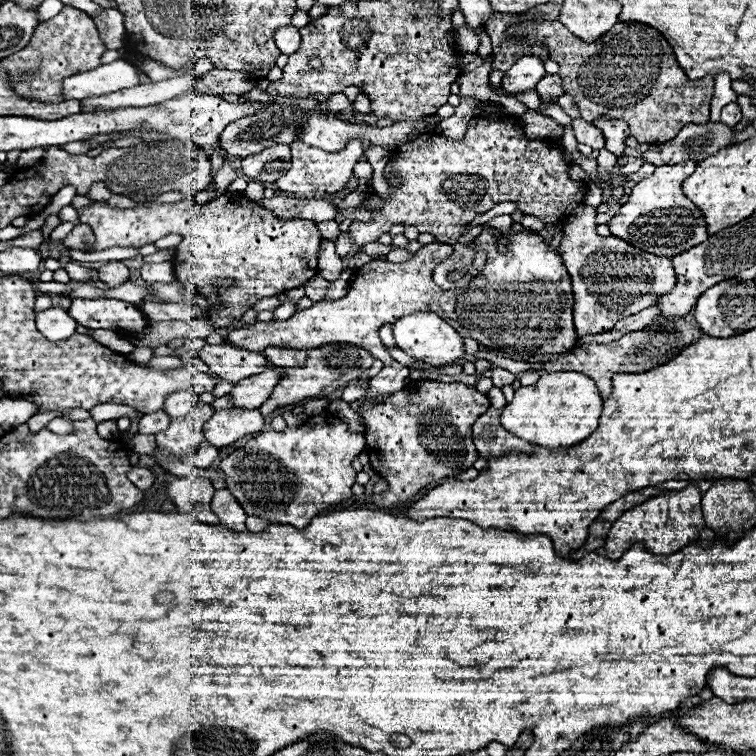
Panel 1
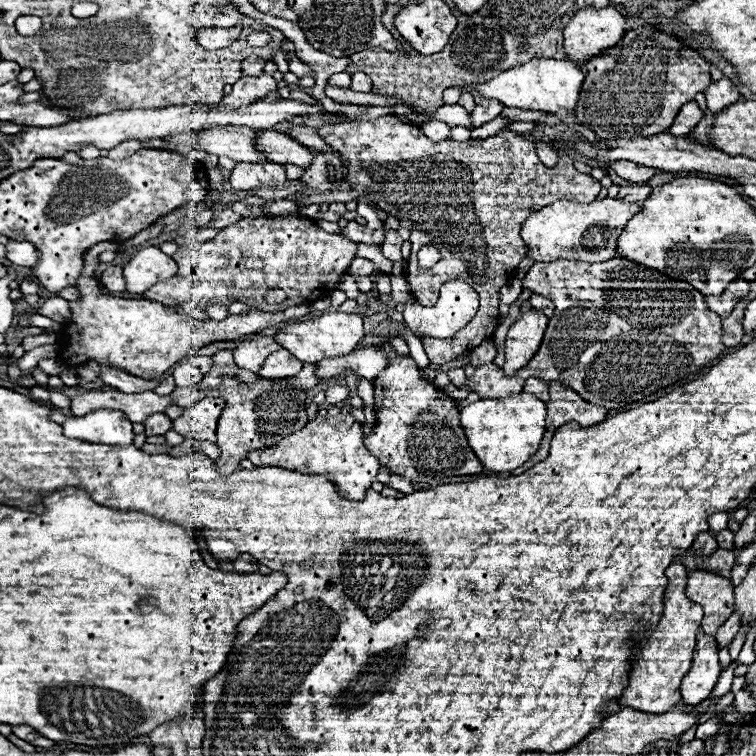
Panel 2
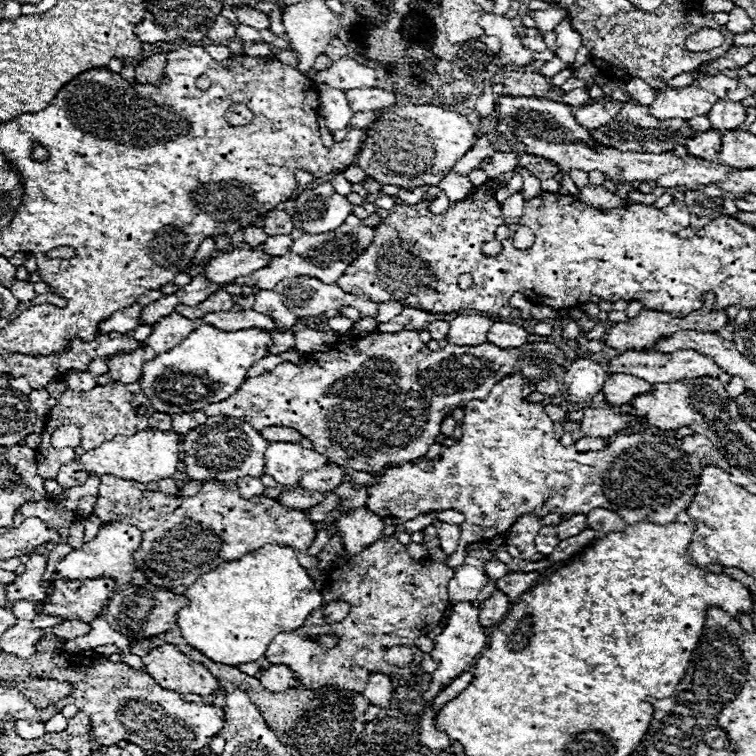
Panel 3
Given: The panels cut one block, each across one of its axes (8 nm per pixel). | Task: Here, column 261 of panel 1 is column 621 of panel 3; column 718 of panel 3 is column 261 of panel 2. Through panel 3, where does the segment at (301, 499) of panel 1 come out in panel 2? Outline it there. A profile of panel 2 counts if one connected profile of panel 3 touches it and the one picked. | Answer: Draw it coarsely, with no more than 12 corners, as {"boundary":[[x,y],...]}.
{"boundary":[[352,414],[314,416],[254,466],[324,474],[364,500],[378,458]]}

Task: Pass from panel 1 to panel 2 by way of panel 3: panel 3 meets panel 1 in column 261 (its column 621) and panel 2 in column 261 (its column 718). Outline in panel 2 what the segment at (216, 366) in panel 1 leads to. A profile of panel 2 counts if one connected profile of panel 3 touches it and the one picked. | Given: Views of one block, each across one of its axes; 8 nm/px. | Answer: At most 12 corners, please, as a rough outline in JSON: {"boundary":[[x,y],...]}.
{"boundary":[[288,350],[268,356],[258,374],[264,378],[290,378],[304,362]]}

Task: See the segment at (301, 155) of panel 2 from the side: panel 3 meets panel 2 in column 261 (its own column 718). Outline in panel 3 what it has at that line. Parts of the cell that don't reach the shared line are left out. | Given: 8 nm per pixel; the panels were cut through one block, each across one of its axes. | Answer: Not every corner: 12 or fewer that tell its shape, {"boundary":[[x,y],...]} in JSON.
{"boundary":[[716,130],[696,134],[686,142],[690,156],[716,162],[720,134]]}

